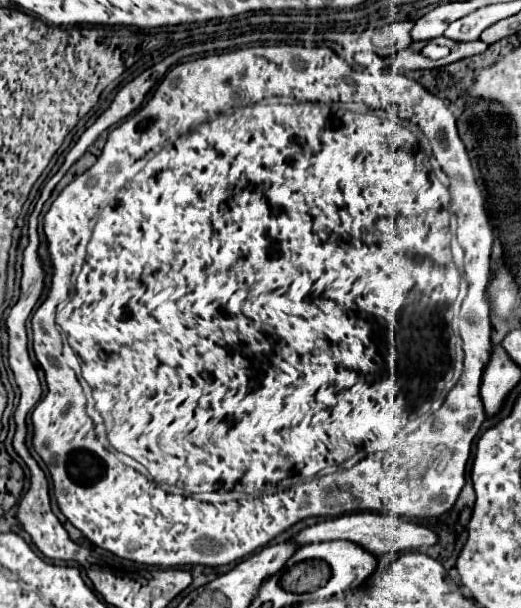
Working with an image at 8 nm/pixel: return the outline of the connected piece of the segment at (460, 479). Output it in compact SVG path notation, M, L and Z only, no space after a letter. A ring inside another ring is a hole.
M279 43L277 45L242 46L237 50L224 51L221 54L206 54L198 59L179 63L177 67L173 67L165 75L165 79L161 81L161 85L157 87L153 97L147 101L147 105L143 109L139 109L135 115L131 115L129 119L125 119L121 125L117 125L109 133L109 139L107 139L107 143L103 147L103 153L97 159L97 163L85 175L75 177L61 191L61 195L53 201L51 209L45 215L43 231L47 235L49 255L51 255L51 263L53 263L53 283L51 283L49 297L33 313L33 319L31 319L33 349L35 349L37 361L43 367L45 379L47 379L47 395L35 405L33 415L31 415L31 421L33 421L33 445L35 445L35 451L41 455L41 459L47 463L47 467L51 471L55 497L57 497L57 503L59 503L63 515L79 531L83 531L83 535L89 541L93 541L95 545L115 553L117 557L123 557L123 559L129 559L129 561L135 561L135 563L145 563L145 565L159 565L159 567L193 565L193 563L211 565L211 567L227 565L227 563L233 563L237 559L243 559L243 557L251 555L255 549L267 545L275 535L283 533L285 529L289 529L291 525L295 525L297 521L307 519L307 517L337 517L337 515L353 513L353 511L377 511L377 513L381 511L381 513L391 513L395 517L401 517L401 519L413 523L411 517L441 515L441 513L445 513L445 511L449 511L453 507L453 503L455 503L455 499L457 499L457 495L459 495L459 491L461 491L461 487L465 483L463 475L465 475L465 465L467 465L467 459L469 459L471 443L473 443L475 435L479 433L481 423L485 421L485 409L483 409L483 403L481 403L481 397L479 397L479 383L481 383L483 365L487 363L489 351L491 351L491 339L489 339L491 323L489 323L489 303L487 303L487 297L485 297L485 287L487 287L489 277L491 277L491 273L489 273L489 255L491 255L491 243L493 243L493 231L491 231L491 225L489 225L489 219L487 219L487 213L485 213L486 197L483 195L486 195L486 193L477 187L478 178L473 172L469 155L467 155L467 151L465 151L465 147L463 147L463 143L461 143L461 139L457 135L457 127L455 127L455 117L458 118L463 109L465 109L465 101L455 101L455 105L450 105L449 109L447 109L447 105L437 95L427 91L417 81L411 81L411 79L407 78L405 75L407 71L403 71L403 73L395 71L393 69L393 55L380 57L369 51L358 51L354 55L354 62L354 65L347 65L341 57L337 57L325 45L305 47L297 44ZM381 109L387 111L391 117L381 117L377 113ZM414 127L421 129L420 131L423 131L423 135L427 137L432 150L430 154L421 149L418 138L411 133L411 129ZM460 338L463 339L464 357L463 360L455 360L459 350L461 353ZM443 361L445 361L445 373L451 369L451 365L452 368L455 367L455 371L462 371L463 373L461 373L461 379L457 381L457 385L447 393L445 403L437 411L427 410L427 399L433 397L433 391L435 391L437 383L443 379ZM69 457L71 457L71 471L79 473L79 475L87 473L87 477L71 477L71 473L67 472ZM227 481L237 481L237 483L235 483L235 487L227 491L224 488Z

